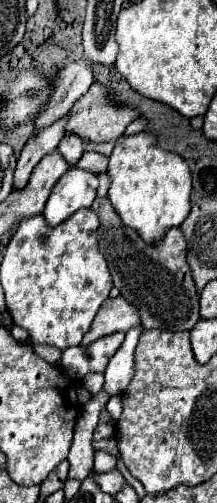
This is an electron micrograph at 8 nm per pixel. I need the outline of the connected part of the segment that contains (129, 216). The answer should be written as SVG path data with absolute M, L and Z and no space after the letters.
M135 133L123 135L109 157L109 199L127 227L137 229L137 233L147 241L159 241L169 227L179 227L191 209L191 169L185 159L167 153L159 147L157 135Z

